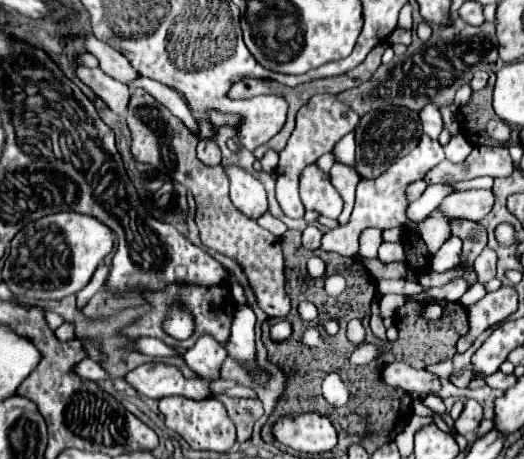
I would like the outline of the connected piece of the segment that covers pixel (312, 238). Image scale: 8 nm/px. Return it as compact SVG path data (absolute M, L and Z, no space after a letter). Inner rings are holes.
M307 226L303 230L303 248L317 250L321 246L321 236L323 236L323 232L317 226Z

